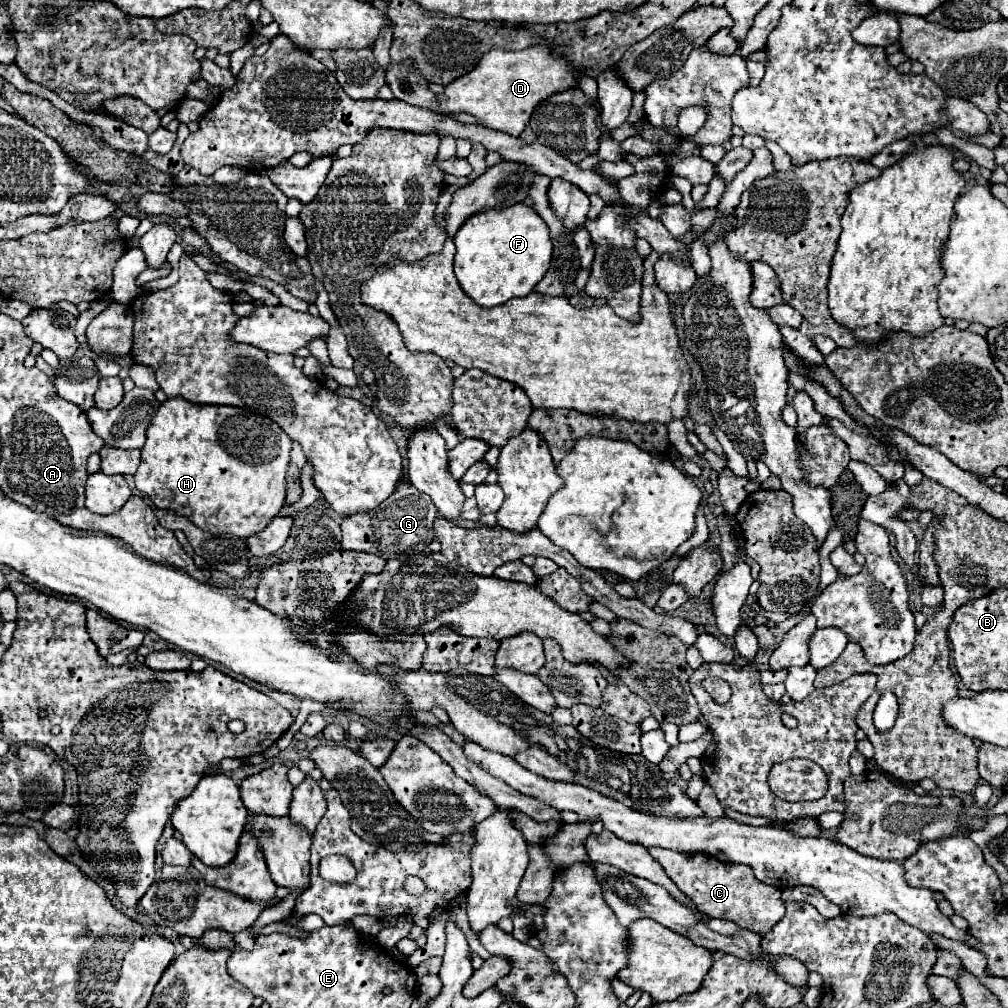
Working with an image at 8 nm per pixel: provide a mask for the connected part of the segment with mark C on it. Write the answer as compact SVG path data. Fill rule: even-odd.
M650 848L650 854L662 864L674 884L694 900L700 912L710 918L734 920L740 928L766 934L784 916L780 890L756 880L752 868L746 864L722 864L710 854L680 854L666 848Z

